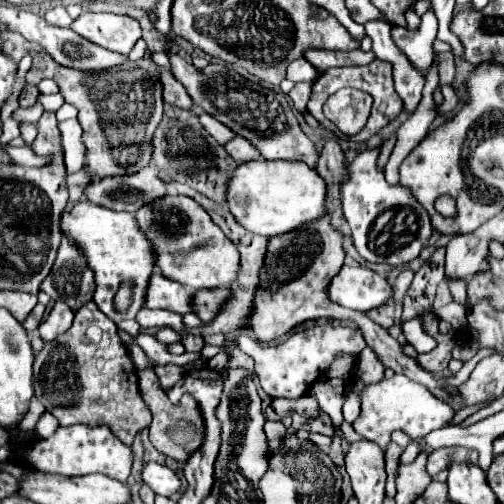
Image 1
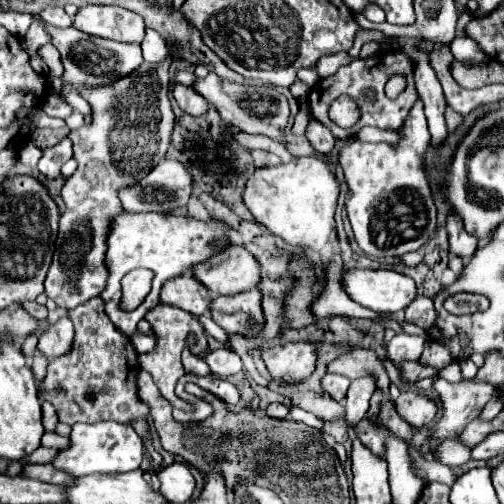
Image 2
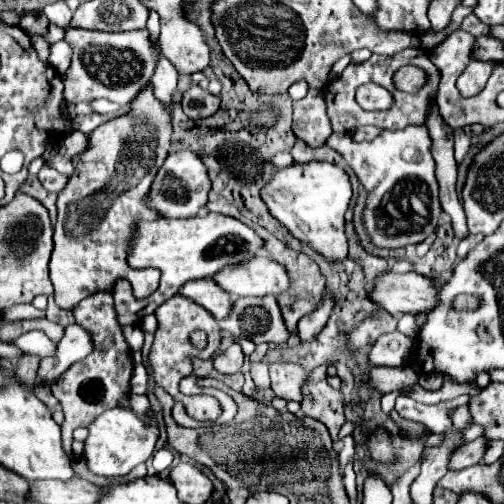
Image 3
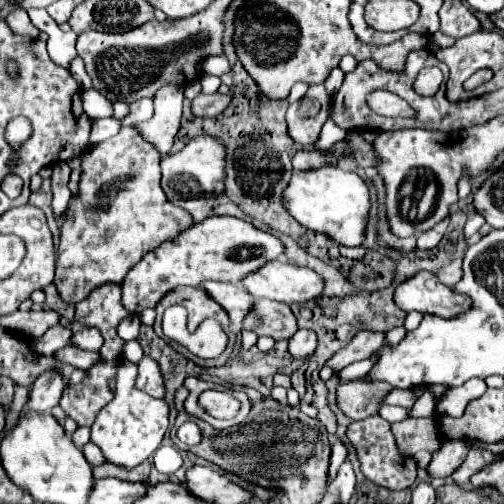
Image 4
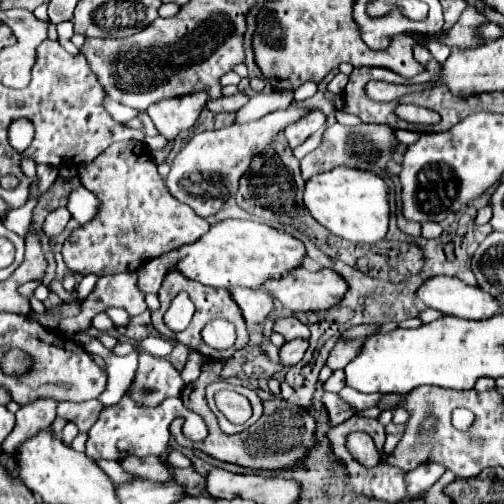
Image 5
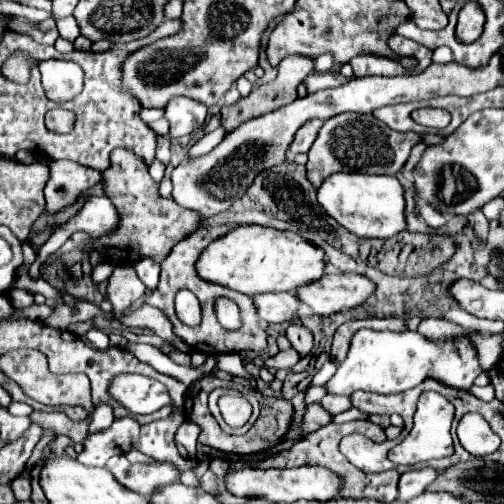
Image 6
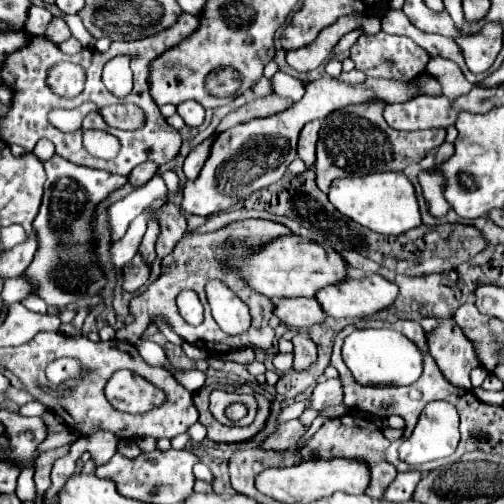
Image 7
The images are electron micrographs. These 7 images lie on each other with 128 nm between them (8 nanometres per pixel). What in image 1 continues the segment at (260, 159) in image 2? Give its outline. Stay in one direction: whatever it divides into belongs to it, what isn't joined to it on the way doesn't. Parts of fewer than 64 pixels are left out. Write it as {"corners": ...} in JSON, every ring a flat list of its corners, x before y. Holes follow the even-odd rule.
{"corners":[[240,136,232,138,230,142,226,142,224,148,226,148,226,152,228,152,230,156,234,156,236,162,248,162,248,160,252,160,252,158,260,158,258,152,256,152,256,148,250,146,248,140,244,140,244,138,240,138]]}

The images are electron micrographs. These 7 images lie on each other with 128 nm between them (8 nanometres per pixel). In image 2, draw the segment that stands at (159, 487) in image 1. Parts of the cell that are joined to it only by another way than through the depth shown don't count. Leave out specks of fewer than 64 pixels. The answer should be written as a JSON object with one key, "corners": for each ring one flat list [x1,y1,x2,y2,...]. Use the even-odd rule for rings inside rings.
{"corners":[[174,462,156,472,160,492,172,502,186,502,194,492,194,478,184,462]]}

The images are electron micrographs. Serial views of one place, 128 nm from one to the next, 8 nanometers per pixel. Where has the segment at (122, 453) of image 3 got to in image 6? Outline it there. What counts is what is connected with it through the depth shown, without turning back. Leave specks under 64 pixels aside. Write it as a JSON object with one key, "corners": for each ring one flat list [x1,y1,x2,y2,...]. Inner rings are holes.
{"corners":[[176,408,176,412,172,412,170,418,154,420,150,424,140,424,134,418,130,418,130,416,116,418,108,428,104,428,104,430,94,432,94,434,88,436,88,440,84,442,84,450,78,454,78,460,82,464,88,464,88,466,104,466,112,456,136,448,142,454,154,458,156,462,172,462,182,472,194,470,199,464,198,459,191,460,187,456,180,456,178,450,176,450,176,444,174,444,174,434,176,434,176,430,180,428,182,422,184,422,184,416,182,416,180,408]]}

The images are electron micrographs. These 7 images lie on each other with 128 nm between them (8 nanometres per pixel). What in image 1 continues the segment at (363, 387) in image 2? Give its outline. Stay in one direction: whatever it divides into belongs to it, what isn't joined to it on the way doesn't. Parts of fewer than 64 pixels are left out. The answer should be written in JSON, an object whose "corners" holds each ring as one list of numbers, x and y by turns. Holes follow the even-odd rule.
{"corners":[[364,348,360,352,356,384,364,386,370,382,378,382,382,376,384,376,384,366,380,364,380,358,376,356,376,352,372,352,372,348],[350,394,344,402,344,420,346,422,354,422,360,414,360,398,358,394]]}

